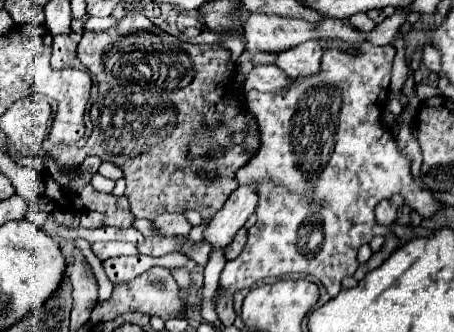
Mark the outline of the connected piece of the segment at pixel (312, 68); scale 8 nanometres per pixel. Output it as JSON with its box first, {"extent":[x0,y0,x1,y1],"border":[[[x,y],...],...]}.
{"extent":[275,40,330,76],"border":[[[315,40],[309,44],[301,44],[297,48],[291,48],[289,52],[277,54],[275,64],[287,74],[287,76],[309,76],[313,72],[319,72],[321,56],[330,46],[324,46]]]}

